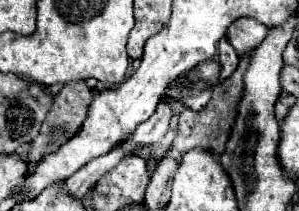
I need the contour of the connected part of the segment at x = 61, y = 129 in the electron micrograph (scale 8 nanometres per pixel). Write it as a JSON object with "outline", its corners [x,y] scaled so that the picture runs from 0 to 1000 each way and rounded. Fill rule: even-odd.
{"outline":[[[261,389],[261,398],[221,398],[187,455],[181,455],[181,483],[167,502],[167,531],[154,550],[154,569],[140,578],[140,607],[134,607],[134,635],[100,673],[100,711],[94,711],[94,815],[107,825],[120,796],[120,777],[167,720],[187,720],[207,673],[221,673],[227,654],[254,645],[274,578],[288,569],[294,550],[294,512],[308,493],[308,427],[294,427],[294,408],[281,389]]]}

